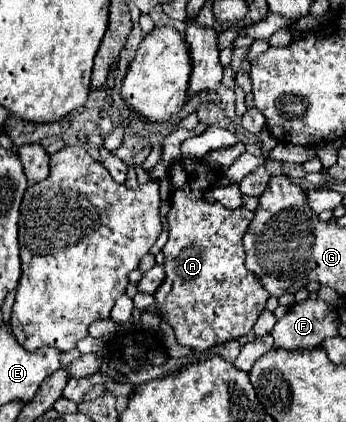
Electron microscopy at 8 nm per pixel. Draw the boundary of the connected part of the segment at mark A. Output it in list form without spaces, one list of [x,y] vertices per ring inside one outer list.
[[[181,157],[173,165],[169,165],[169,179],[171,179],[171,209],[167,215],[169,241],[163,247],[167,277],[157,291],[157,309],[161,311],[163,319],[173,327],[175,337],[181,345],[187,345],[195,351],[205,351],[229,339],[243,337],[255,325],[259,313],[265,309],[269,293],[263,289],[257,277],[245,267],[245,251],[241,243],[253,215],[241,215],[241,211],[225,209],[221,203],[203,201],[205,191],[209,191],[217,183],[217,171],[205,165],[203,159]]]

